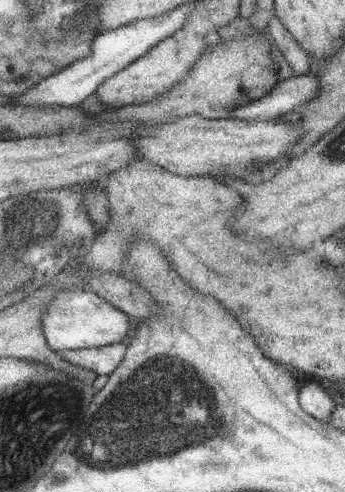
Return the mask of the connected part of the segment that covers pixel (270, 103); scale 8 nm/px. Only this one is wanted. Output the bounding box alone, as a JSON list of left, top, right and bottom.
[230,73,318,121]

